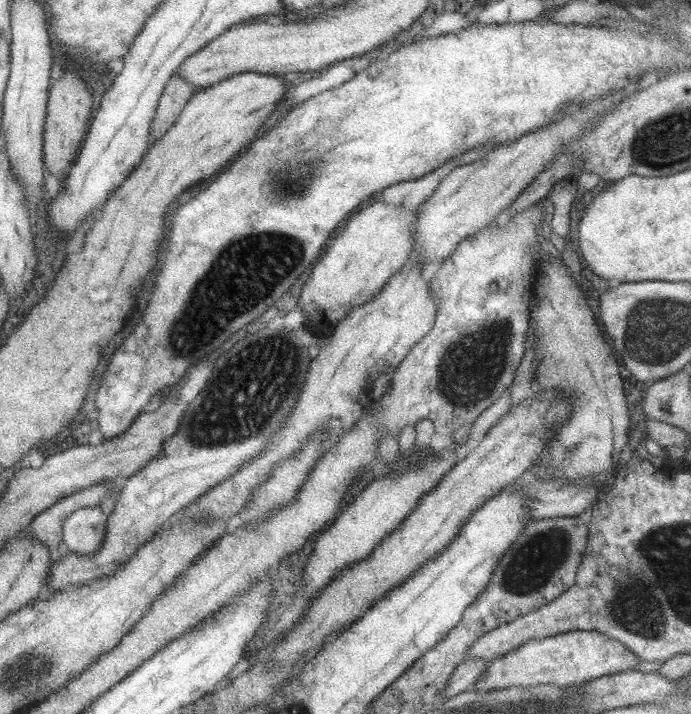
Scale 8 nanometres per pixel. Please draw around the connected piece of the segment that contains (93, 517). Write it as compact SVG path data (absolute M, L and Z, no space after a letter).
M101 505L80 508L68 516L63 530L70 552L94 555L106 542L108 514Z

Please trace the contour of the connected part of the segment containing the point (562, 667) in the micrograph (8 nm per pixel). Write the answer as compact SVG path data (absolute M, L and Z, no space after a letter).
M596 631L557 632L555 636L527 640L525 644L519 644L502 657L488 661L470 690L487 692L512 686L527 688L539 684L554 684L564 688L603 675L629 671L637 659L639 658L625 645Z

